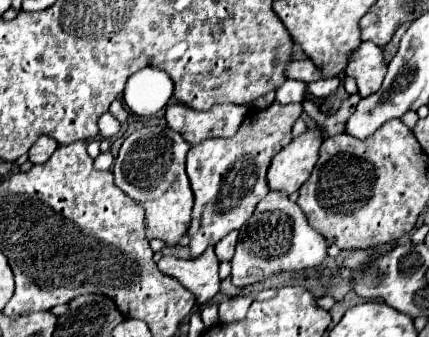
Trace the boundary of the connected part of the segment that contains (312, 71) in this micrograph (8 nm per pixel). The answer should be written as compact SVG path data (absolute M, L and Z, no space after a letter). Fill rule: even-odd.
M308 59L306 61L292 61L286 69L286 75L292 77L292 79L298 79L298 81L304 81L306 85L324 77L322 71Z

